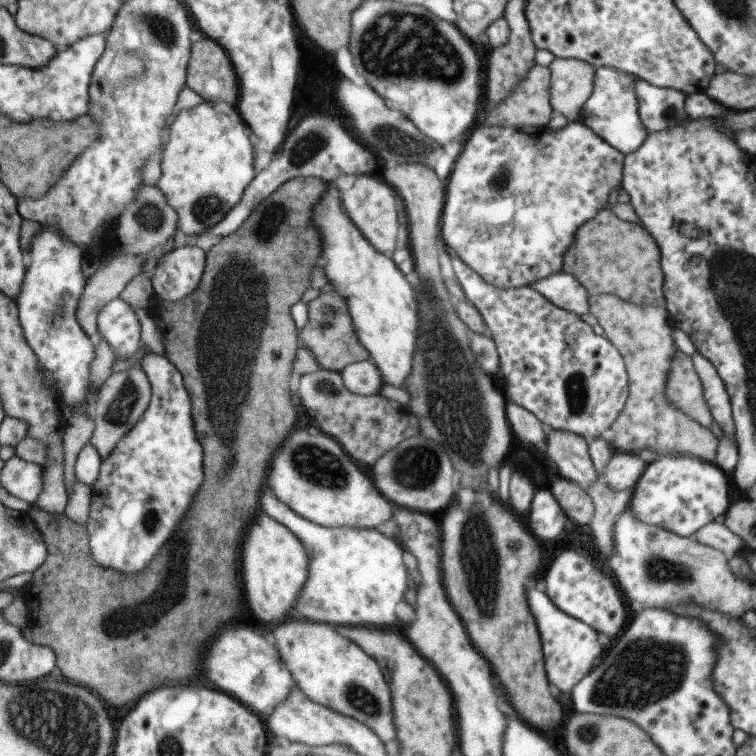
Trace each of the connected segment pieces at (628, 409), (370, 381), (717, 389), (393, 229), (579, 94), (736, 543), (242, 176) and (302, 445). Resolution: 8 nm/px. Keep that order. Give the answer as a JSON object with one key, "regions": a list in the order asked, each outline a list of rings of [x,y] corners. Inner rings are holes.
{"regions":[[[[613,294],[587,296],[588,313],[597,319],[597,324],[603,329],[605,339],[612,342],[620,356],[624,358],[624,365],[628,372],[628,400],[624,410],[617,416],[612,424],[611,440],[609,445],[613,452],[629,452],[638,454],[640,450],[649,450],[655,458],[665,454],[691,454],[699,460],[714,464],[715,462],[715,438],[709,428],[697,424],[687,414],[675,410],[667,398],[665,398],[665,386],[669,380],[669,369],[672,367],[675,344],[671,340],[671,329],[668,313],[664,306],[647,306],[647,304],[632,304],[627,300],[621,300]]],[[[370,359],[352,362],[339,371],[345,388],[356,395],[379,394],[383,382]]],[[[695,352],[691,358],[691,363],[703,388],[703,400],[711,410],[712,419],[715,424],[729,436],[729,440],[735,442],[735,429],[732,421],[731,398],[727,394],[727,387],[720,380],[715,366],[707,361],[701,354]]],[[[357,175],[353,185],[341,191],[341,200],[344,211],[369,241],[369,244],[373,244],[373,248],[377,249],[377,252],[384,253],[386,257],[391,258],[391,250],[395,248],[399,228],[393,192],[383,182],[379,182],[379,178],[373,180],[373,178],[369,178],[369,175]]],[[[554,58],[548,68],[552,111],[564,116],[567,122],[579,120],[581,107],[591,96],[593,66],[575,58]]],[[[721,519],[705,524],[705,527],[697,531],[693,538],[699,544],[721,551],[727,558],[732,557],[744,545],[739,536],[735,536],[725,524],[721,523]]],[[[201,104],[191,110],[181,110],[172,124],[168,143],[163,148],[161,176],[157,186],[168,197],[169,204],[178,212],[178,228],[189,236],[205,234],[227,212],[240,202],[245,186],[253,176],[253,156],[247,134],[243,132],[241,122],[231,122],[225,114],[213,110],[211,104]]],[[[293,430],[287,440],[277,448],[273,454],[273,464],[269,470],[268,488],[293,512],[318,525],[326,527],[361,527],[375,528],[377,524],[391,518],[391,504],[385,500],[385,496],[373,486],[373,482],[355,466],[355,462],[333,442],[333,437],[325,436],[317,432],[307,430]]]]}

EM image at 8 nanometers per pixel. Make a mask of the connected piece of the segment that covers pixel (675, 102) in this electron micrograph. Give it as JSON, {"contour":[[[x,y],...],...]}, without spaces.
{"contour":[[[637,77],[637,109],[647,133],[669,130],[677,124],[687,124],[687,96],[673,88],[656,87]]]}

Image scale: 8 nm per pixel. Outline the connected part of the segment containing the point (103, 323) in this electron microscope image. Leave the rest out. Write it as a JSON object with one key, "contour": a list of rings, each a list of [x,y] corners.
{"contour":[[[121,297],[105,305],[98,325],[101,336],[109,343],[115,355],[128,359],[143,348],[141,322],[135,314],[134,306]]]}

